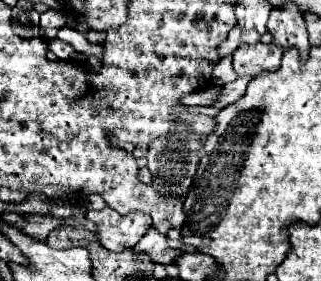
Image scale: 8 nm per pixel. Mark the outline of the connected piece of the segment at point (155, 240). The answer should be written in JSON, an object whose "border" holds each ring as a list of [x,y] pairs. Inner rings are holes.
{"border":[[[153,225],[147,229],[147,233],[141,237],[141,241],[135,245],[137,251],[143,251],[143,253],[149,253],[153,257],[153,261],[157,263],[173,263],[181,251],[175,251],[167,245],[167,235],[161,235],[157,233],[157,229],[153,229]]]}

